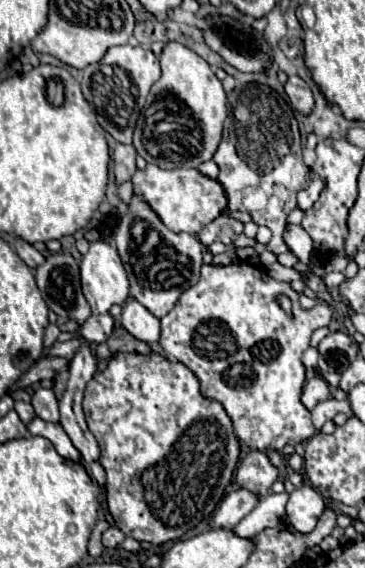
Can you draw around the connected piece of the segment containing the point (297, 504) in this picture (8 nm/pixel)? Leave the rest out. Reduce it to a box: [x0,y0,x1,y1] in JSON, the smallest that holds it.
[287,484,325,534]

